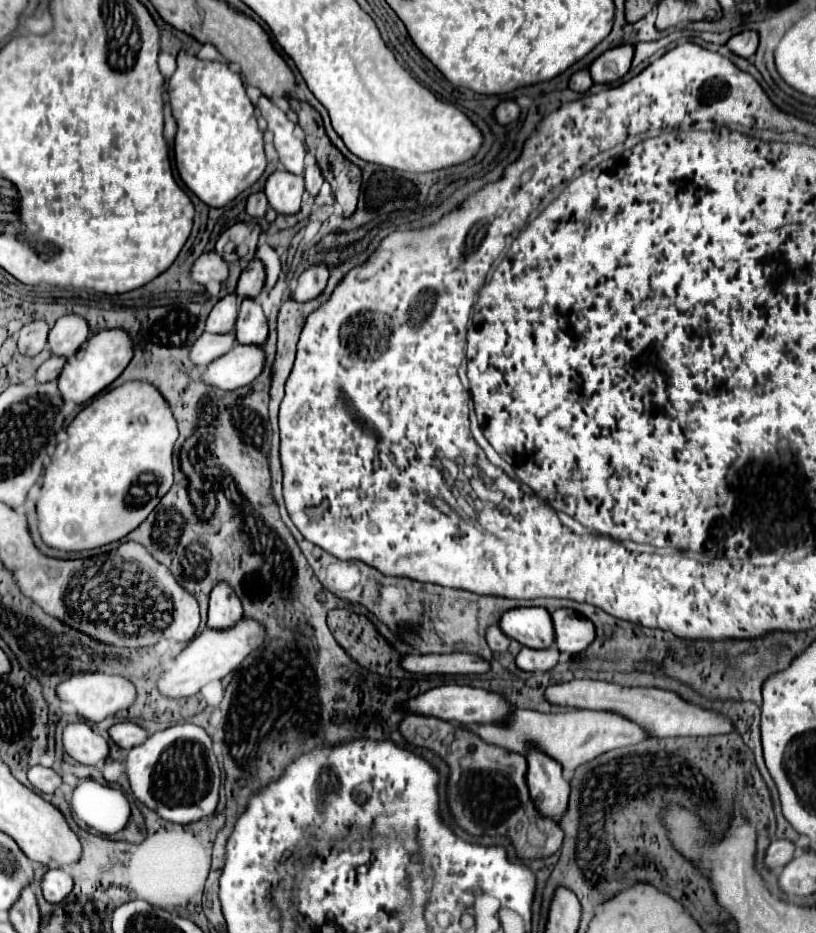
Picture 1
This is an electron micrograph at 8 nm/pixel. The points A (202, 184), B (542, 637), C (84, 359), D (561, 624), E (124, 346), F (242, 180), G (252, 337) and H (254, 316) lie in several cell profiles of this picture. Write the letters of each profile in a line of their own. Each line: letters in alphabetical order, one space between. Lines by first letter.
A F
B
C E
D
G H

